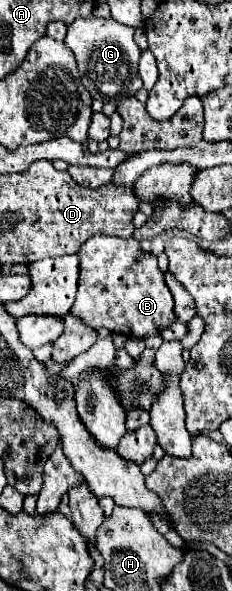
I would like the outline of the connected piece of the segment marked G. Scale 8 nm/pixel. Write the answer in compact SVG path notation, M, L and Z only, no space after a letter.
M96 16L76 18L76 22L68 26L64 42L74 52L78 70L82 74L82 84L86 86L86 90L94 100L120 102L126 96L134 96L142 88L138 76L140 48L134 42L132 26L124 26L114 18L96 18Z

